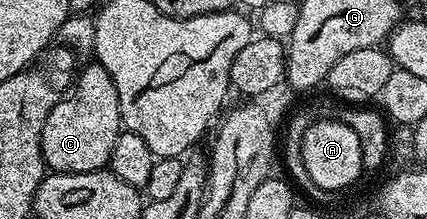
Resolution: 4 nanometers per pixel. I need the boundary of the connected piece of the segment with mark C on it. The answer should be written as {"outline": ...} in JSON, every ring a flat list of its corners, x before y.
{"outline":[[89,62,77,74,70,93,60,99,50,117,46,117,40,142,45,164,53,172,103,171,109,166,114,141,118,141,121,130,118,89,114,89,114,81,101,63]]}

